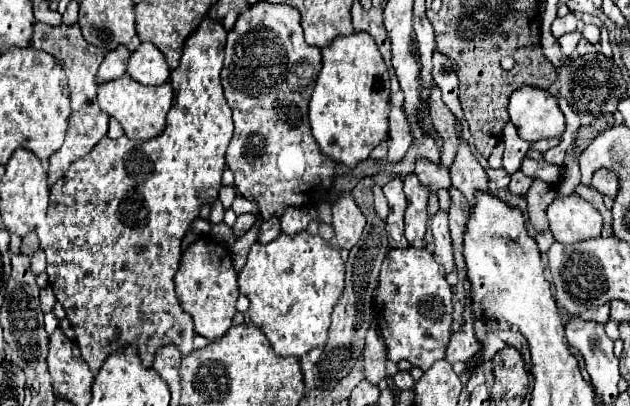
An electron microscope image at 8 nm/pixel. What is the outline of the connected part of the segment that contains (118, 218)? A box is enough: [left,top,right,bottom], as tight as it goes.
[37,16,233,372]

